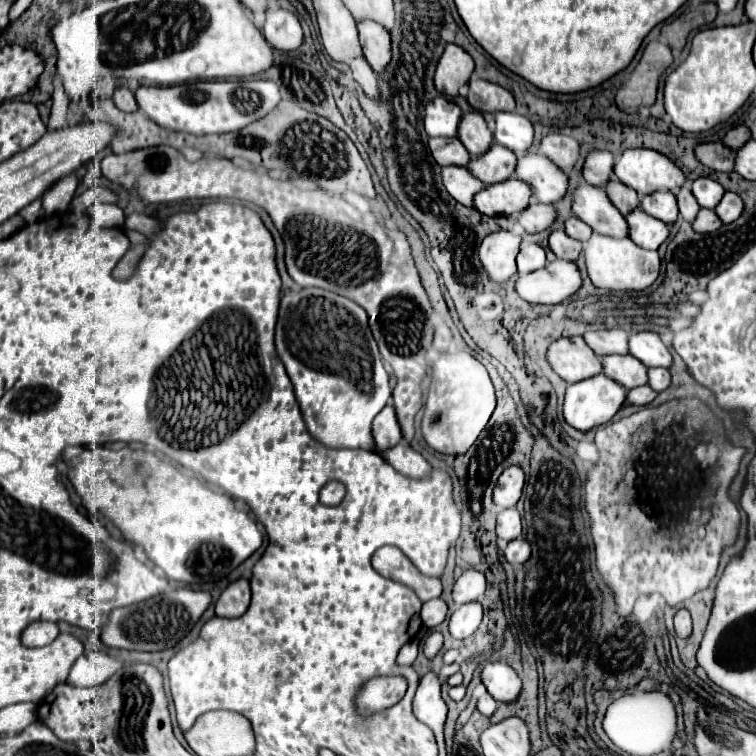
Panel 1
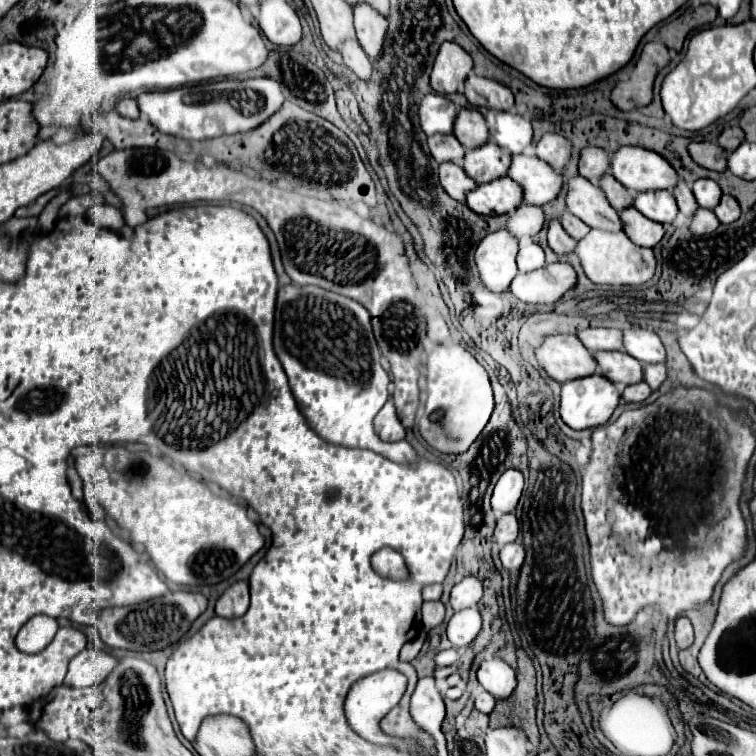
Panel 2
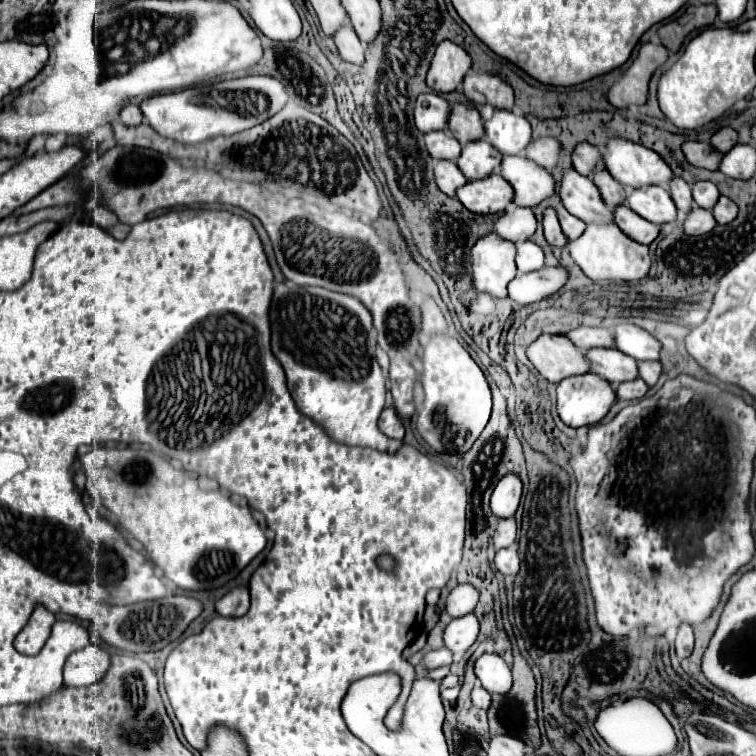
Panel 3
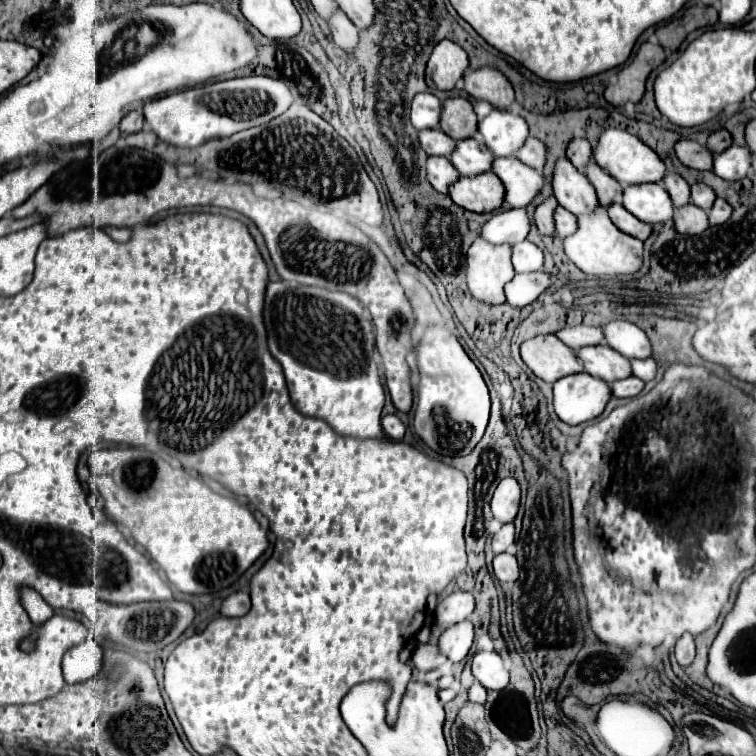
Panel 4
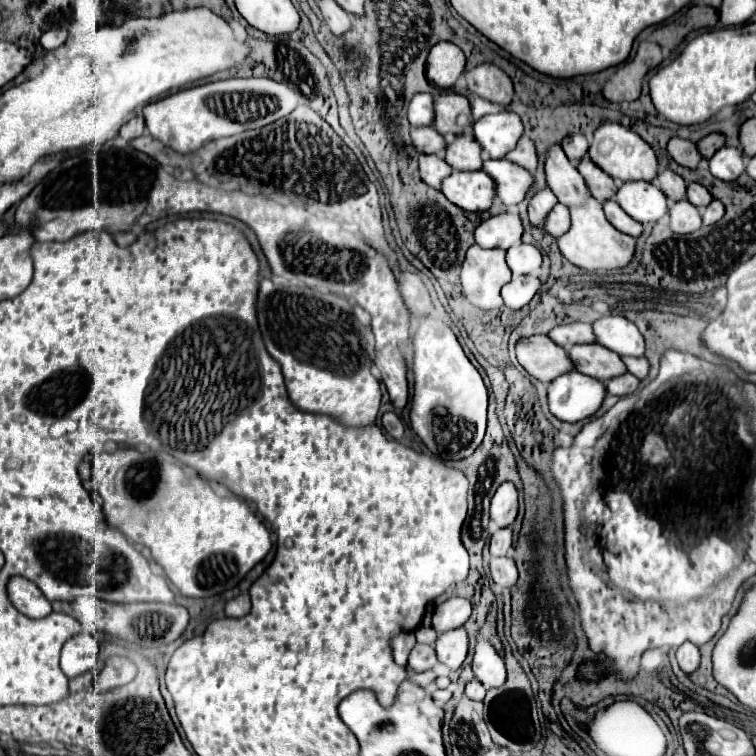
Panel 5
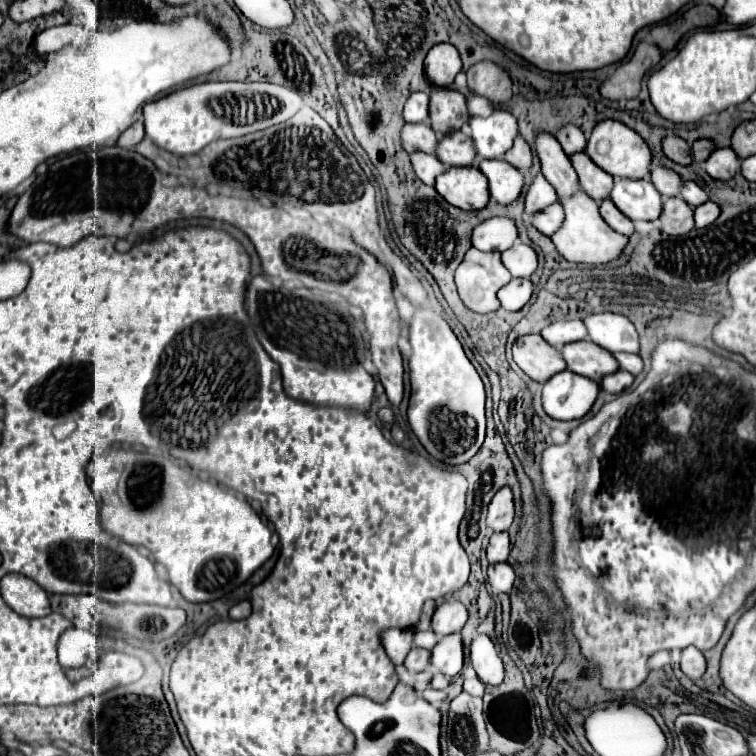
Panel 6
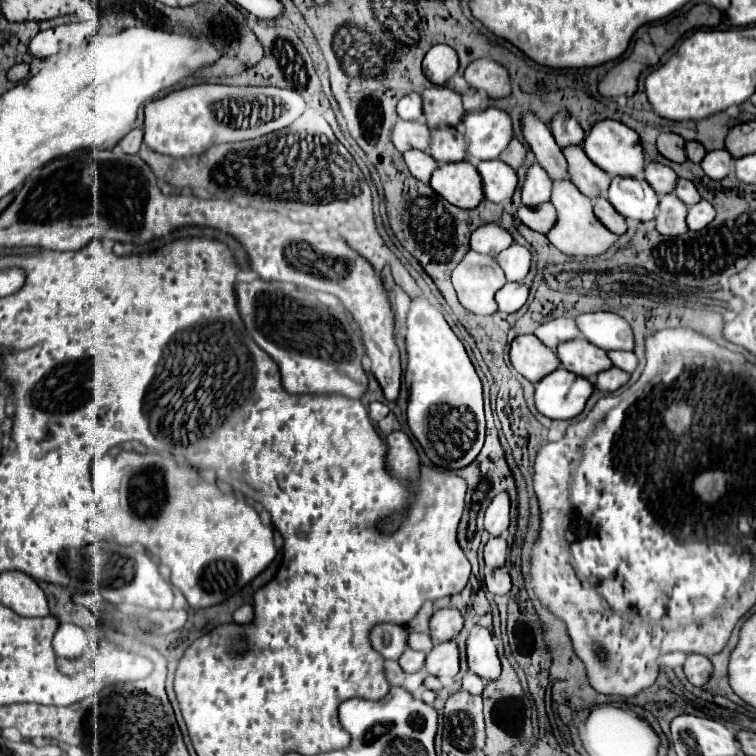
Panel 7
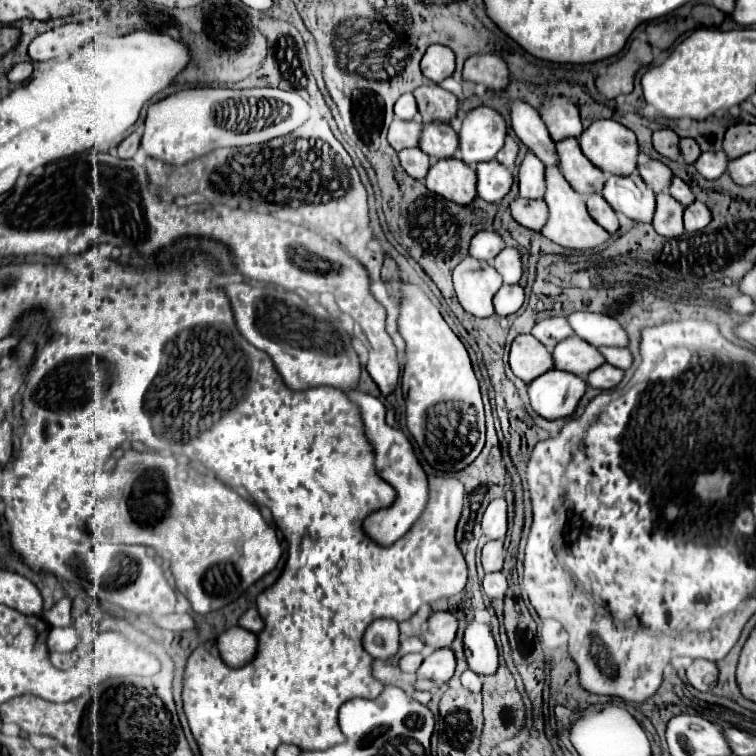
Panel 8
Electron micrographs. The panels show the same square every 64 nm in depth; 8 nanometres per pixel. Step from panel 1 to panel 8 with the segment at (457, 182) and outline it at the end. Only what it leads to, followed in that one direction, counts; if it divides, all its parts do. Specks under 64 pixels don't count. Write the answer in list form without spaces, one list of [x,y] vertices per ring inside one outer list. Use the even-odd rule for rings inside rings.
[[[406,148],[406,150],[398,152],[398,158],[400,158],[402,168],[412,178],[418,178],[418,180],[424,178],[424,172],[428,170],[428,164],[430,164],[430,156],[428,154],[420,152],[420,148]]]

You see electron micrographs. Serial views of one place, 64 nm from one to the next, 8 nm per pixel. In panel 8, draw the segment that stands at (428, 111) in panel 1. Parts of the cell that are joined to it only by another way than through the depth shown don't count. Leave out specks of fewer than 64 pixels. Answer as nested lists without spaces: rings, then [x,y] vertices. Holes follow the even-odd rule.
[[[404,94],[398,98],[396,106],[394,106],[394,112],[398,118],[402,120],[412,120],[416,114],[418,114],[418,108],[416,108],[416,100],[412,94]]]

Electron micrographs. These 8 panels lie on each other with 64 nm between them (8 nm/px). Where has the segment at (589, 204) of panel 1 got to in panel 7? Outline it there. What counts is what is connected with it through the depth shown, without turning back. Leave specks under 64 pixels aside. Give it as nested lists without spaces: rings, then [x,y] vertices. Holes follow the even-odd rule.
[[[526,112],[520,118],[520,130],[522,130],[522,136],[528,142],[530,150],[534,152],[538,164],[548,172],[548,176],[550,178],[568,178],[562,148],[554,142],[550,128],[542,120],[538,120],[532,112]]]

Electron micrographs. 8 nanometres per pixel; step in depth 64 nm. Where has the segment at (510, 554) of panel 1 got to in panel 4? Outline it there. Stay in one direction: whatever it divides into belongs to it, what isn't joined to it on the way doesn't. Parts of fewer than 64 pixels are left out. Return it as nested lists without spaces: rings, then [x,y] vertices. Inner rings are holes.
[[[504,554],[504,556],[496,556],[494,562],[494,574],[500,576],[502,580],[518,580],[518,564],[516,564],[516,558],[510,556],[510,554]]]

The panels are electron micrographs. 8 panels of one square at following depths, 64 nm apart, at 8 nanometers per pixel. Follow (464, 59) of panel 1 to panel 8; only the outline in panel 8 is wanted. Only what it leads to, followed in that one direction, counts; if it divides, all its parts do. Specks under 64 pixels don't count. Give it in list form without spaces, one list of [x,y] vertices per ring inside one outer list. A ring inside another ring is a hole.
[[[432,44],[426,50],[426,54],[420,62],[420,68],[428,80],[440,84],[444,78],[452,76],[452,72],[454,72],[454,52],[448,46]]]

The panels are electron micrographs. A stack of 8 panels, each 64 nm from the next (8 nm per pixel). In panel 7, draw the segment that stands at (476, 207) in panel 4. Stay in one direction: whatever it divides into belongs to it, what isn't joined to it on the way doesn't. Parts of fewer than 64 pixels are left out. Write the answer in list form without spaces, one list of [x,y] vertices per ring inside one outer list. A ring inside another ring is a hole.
[[[468,160],[440,164],[430,178],[430,186],[458,208],[474,208],[484,198],[480,192],[480,174]]]

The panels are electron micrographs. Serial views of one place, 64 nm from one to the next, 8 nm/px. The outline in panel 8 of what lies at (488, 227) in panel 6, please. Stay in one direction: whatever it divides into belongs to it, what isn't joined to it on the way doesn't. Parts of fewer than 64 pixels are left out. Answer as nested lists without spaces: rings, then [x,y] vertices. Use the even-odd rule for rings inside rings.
[[[484,230],[484,232],[478,232],[472,238],[472,242],[470,242],[470,256],[476,258],[476,260],[492,262],[502,248],[504,248],[502,238],[496,232],[492,232],[492,230]]]

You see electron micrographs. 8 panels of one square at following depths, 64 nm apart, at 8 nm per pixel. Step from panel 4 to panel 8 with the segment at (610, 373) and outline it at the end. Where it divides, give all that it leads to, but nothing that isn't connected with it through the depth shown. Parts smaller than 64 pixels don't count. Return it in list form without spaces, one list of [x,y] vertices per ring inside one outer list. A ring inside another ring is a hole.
[[[570,336],[558,342],[552,352],[552,358],[554,358],[554,368],[576,374],[580,378],[588,376],[592,368],[598,368],[600,364],[604,364],[604,358],[600,356],[600,352],[588,342],[580,340],[578,336]]]

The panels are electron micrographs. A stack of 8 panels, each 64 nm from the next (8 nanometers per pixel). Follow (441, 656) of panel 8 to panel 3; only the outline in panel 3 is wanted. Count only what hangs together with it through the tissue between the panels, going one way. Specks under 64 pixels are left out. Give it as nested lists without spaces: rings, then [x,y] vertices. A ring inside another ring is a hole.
[[[474,614],[452,620],[444,630],[444,646],[456,656],[464,656],[478,636],[478,620]]]

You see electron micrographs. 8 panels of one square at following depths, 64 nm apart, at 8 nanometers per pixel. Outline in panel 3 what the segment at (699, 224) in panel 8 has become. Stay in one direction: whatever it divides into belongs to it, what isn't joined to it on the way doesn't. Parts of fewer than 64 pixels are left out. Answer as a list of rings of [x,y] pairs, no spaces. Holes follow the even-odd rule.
[[[720,196],[714,210],[712,210],[712,216],[716,218],[718,224],[728,224],[730,220],[736,218],[736,204],[732,200]]]

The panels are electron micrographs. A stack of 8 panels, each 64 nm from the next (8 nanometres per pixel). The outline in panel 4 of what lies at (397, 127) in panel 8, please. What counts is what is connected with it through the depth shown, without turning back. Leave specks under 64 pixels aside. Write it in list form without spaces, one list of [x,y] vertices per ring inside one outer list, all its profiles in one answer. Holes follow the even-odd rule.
[[[428,128],[428,130],[418,130],[418,140],[422,150],[428,156],[450,156],[452,148],[456,146],[456,142],[446,136],[444,132],[440,132],[438,128]]]

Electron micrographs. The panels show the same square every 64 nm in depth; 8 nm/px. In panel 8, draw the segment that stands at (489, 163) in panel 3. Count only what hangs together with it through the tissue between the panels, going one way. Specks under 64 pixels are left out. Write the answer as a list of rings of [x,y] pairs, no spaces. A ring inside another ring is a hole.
[[[428,122],[420,134],[420,150],[432,158],[454,156],[458,148],[458,134],[444,122]]]

